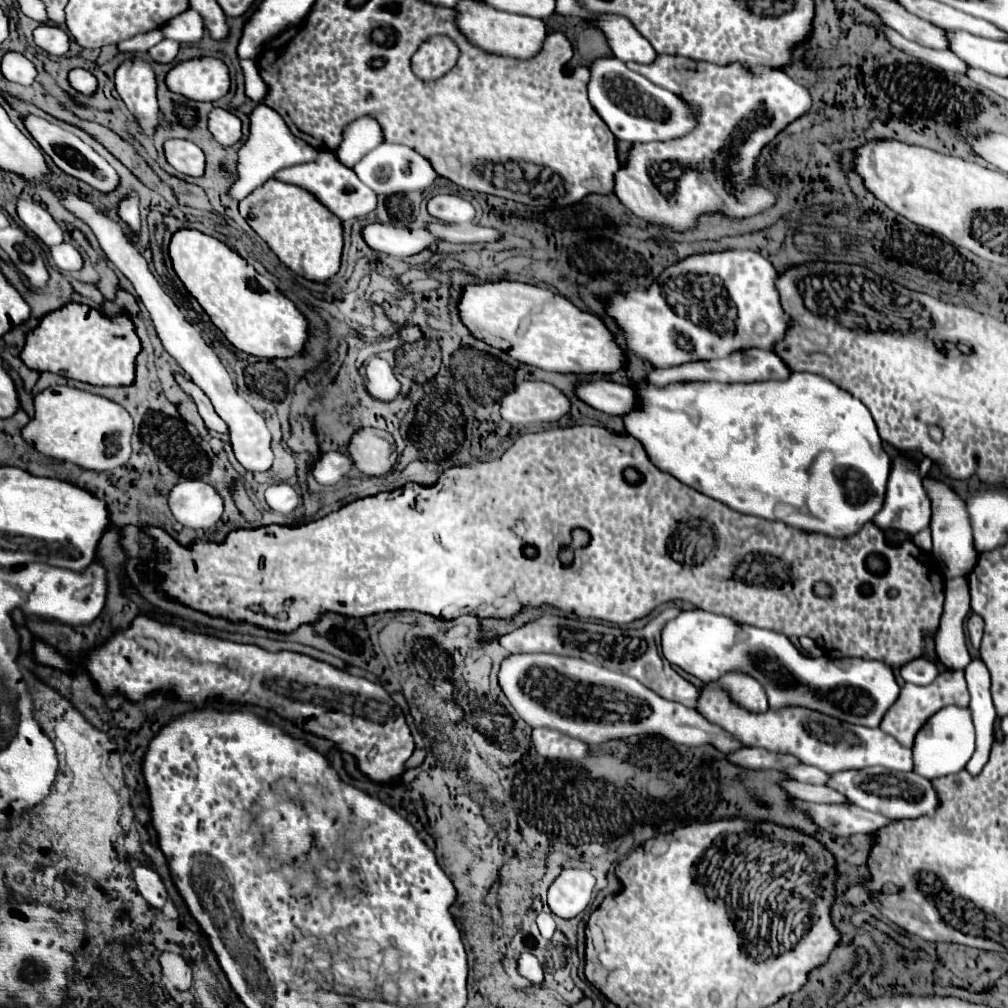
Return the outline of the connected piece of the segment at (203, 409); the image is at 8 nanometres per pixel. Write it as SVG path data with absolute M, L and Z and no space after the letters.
M177 375L177 383L179 383L179 385L187 391L187 395L195 401L195 405L197 405L197 409L199 409L199 415L203 417L205 425L207 425L209 429L217 431L217 433L227 435L227 433L229 433L229 431L227 431L227 423L223 423L223 419L217 417L217 413L215 413L211 401L207 399L207 395L205 395L193 381L189 381L189 379L181 377L181 375Z

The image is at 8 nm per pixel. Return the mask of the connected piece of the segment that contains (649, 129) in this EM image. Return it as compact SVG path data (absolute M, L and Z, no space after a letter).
M615 57L597 59L591 65L589 101L601 115L601 119L607 123L607 127L613 131L613 135L629 143L677 139L695 129L697 107L683 103L683 99L679 99L675 93L651 83L635 71L629 71L627 65Z

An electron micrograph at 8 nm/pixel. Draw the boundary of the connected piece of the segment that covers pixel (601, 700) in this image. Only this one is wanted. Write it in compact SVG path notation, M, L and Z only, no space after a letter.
M547 653L511 655L501 663L499 685L527 725L557 729L585 743L591 741L593 745L601 745L609 739L657 733L673 743L683 745L711 743L725 755L743 749L743 743L739 743L739 739L727 735L727 731L721 731L721 727L707 723L707 719L703 719L693 709L661 699L657 693L653 693L633 677L609 671L583 659Z

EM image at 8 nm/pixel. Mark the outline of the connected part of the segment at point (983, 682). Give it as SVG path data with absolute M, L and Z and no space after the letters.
M981 659L971 661L965 667L965 679L971 693L971 717L975 725L976 747L966 765L967 771L973 776L978 775L989 760L993 737L993 723L995 723L995 707L991 701L991 677L985 663Z

